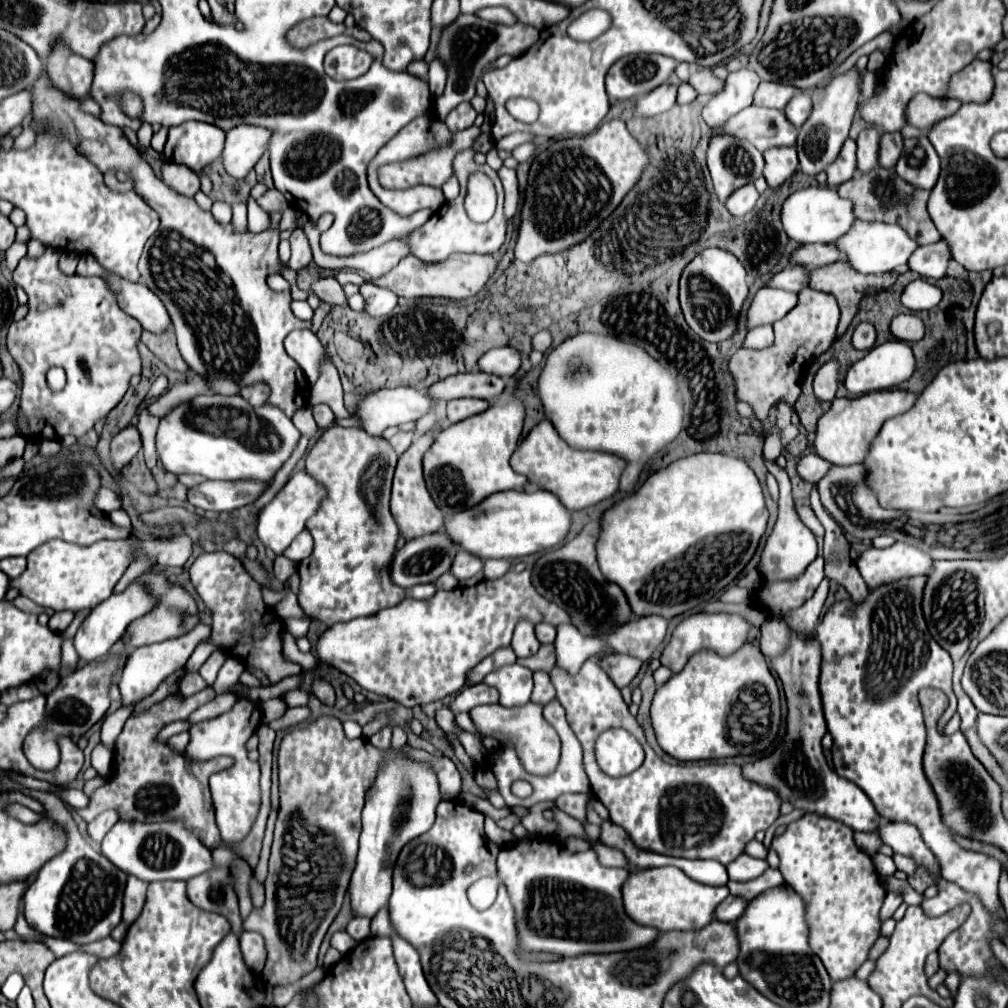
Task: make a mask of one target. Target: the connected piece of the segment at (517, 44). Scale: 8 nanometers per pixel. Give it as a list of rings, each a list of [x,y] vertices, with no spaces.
[[[462,13],[460,17],[456,17],[456,21],[452,21],[452,25],[446,25],[440,33],[440,41],[436,47],[436,55],[444,63],[446,73],[448,73],[446,91],[442,97],[436,99],[436,109],[438,109],[440,121],[444,121],[448,111],[452,111],[458,103],[470,101],[476,95],[476,83],[482,79],[482,71],[488,65],[492,65],[500,55],[504,55],[504,53],[520,55],[528,47],[532,47],[536,41],[538,41],[538,29],[534,29],[534,27],[522,27],[522,23],[516,23],[512,27],[496,25],[496,23],[484,21],[476,15],[470,15],[470,13]]]

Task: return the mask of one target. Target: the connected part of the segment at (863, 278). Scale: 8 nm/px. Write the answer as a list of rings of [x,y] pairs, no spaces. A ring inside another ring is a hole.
[[[838,261],[832,265],[824,265],[820,269],[810,269],[808,277],[810,277],[808,287],[816,291],[832,293],[836,297],[840,311],[842,311],[840,325],[838,325],[838,337],[840,337],[848,329],[852,317],[856,315],[860,299],[864,295],[874,295],[878,291],[888,289],[890,285],[894,285],[898,275],[894,273],[862,275],[854,271],[848,263]]]

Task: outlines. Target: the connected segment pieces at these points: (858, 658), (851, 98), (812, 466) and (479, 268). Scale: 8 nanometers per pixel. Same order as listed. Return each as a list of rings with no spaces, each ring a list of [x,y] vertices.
[[[926,575],[900,579],[900,581],[894,581],[894,589],[892,585],[886,585],[886,587],[878,587],[876,591],[870,591],[868,599],[860,605],[856,605],[854,601],[838,601],[832,609],[828,609],[824,619],[818,623],[816,639],[822,651],[820,697],[822,697],[826,727],[834,737],[832,763],[834,763],[834,771],[840,777],[854,781],[872,799],[874,807],[886,821],[916,825],[924,843],[938,857],[942,865],[942,877],[960,885],[966,891],[978,893],[982,903],[998,919],[994,929],[1004,933],[1006,925],[1000,921],[1000,913],[998,913],[1000,911],[1000,897],[998,897],[1000,863],[998,859],[986,853],[962,849],[954,841],[952,831],[944,825],[940,817],[940,805],[936,805],[936,793],[932,785],[928,785],[928,779],[924,777],[924,769],[922,769],[926,727],[922,719],[918,691],[922,687],[934,687],[944,691],[950,699],[944,721],[956,713],[956,695],[952,691],[952,659],[930,637],[920,611],[924,583],[926,583]]]
[[[848,69],[844,73],[834,75],[824,87],[816,87],[812,91],[812,113],[808,121],[798,129],[796,141],[800,169],[806,175],[816,175],[824,171],[826,165],[830,165],[836,159],[838,151],[842,149],[842,143],[848,137],[856,113],[856,105],[860,101],[860,75],[862,73],[856,69]]]
[[[812,453],[802,455],[802,457],[798,459],[798,463],[796,463],[796,471],[798,471],[800,479],[804,479],[804,481],[808,481],[808,483],[818,483],[830,467],[832,467],[832,465],[830,465],[828,461],[820,459],[818,455],[812,455]]]
[[[456,253],[440,263],[426,263],[426,261],[420,261],[418,257],[408,255],[390,273],[386,273],[384,277],[372,279],[370,283],[376,283],[378,287],[386,287],[386,289],[394,291],[398,297],[406,297],[406,299],[444,297],[444,299],[464,301],[464,299],[478,295],[486,287],[486,283],[494,275],[496,267],[498,267],[498,261],[492,255],[460,255],[460,253]]]

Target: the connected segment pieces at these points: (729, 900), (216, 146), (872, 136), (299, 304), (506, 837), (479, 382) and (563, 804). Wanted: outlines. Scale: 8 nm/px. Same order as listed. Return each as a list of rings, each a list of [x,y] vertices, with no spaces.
[[[728,895],[722,905],[716,907],[716,921],[724,921],[724,923],[734,923],[746,909],[746,903],[744,899],[740,897],[734,897],[734,895]]]
[[[184,121],[184,125],[170,127],[164,155],[172,163],[202,171],[224,149],[224,131],[210,123]]]
[[[864,129],[856,143],[858,143],[858,171],[864,173],[878,165],[878,141],[880,133],[878,129]]]
[[[292,301],[292,313],[302,321],[312,319],[312,309],[310,309],[310,305],[306,301]]]
[[[486,817],[486,837],[496,843],[498,847],[504,847],[504,845],[514,845],[516,843],[516,837],[512,833],[506,833],[504,829],[500,829],[496,825],[496,821],[492,821],[490,817]]]
[[[480,371],[458,373],[438,381],[428,389],[428,397],[436,401],[450,401],[460,397],[476,397],[476,399],[494,399],[504,391],[504,379]]]
[[[584,793],[584,795],[560,795],[554,803],[562,811],[566,811],[568,815],[576,817],[580,823],[586,823],[586,801],[588,801],[588,797],[590,797],[590,793]]]

